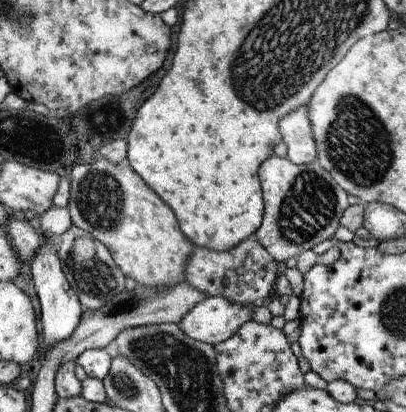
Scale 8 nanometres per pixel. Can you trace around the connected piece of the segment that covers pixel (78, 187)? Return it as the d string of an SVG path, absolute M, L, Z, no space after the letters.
M100 157L98 161L94 161L89 164L78 164L72 167L69 180L69 198L67 201L67 210L69 211L69 218L71 223L76 227L79 227L82 231L89 233L92 238L99 241L108 250L111 255L112 261L115 266L120 270L123 277L130 277L132 281L141 286L166 286L177 284L185 281L185 265L191 251L193 250L193 243L180 231L178 222L176 221L175 215L172 210L148 187L139 175L136 175L129 165L113 164Z

